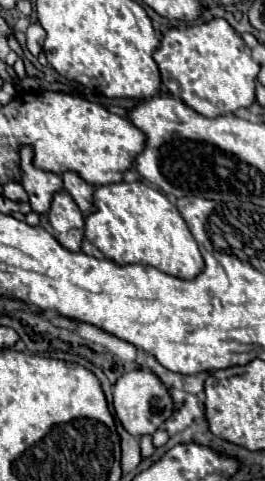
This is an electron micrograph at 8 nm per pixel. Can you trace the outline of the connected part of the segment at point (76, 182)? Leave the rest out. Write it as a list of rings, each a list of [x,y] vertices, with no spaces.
[[[71,170],[63,172],[63,186],[73,196],[73,200],[77,202],[77,206],[81,208],[83,214],[89,214],[93,210],[93,200],[91,200],[93,186],[89,182],[85,182],[79,174],[75,174]]]

